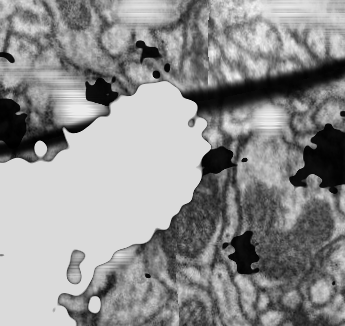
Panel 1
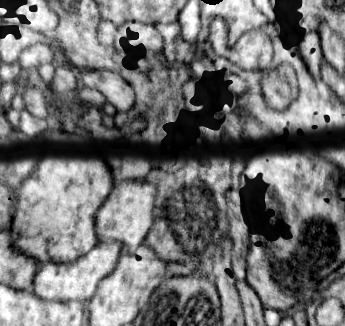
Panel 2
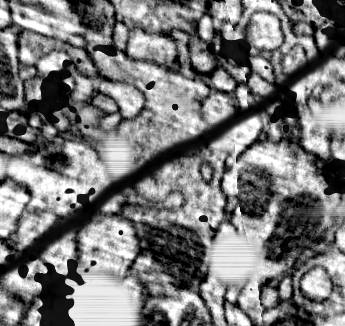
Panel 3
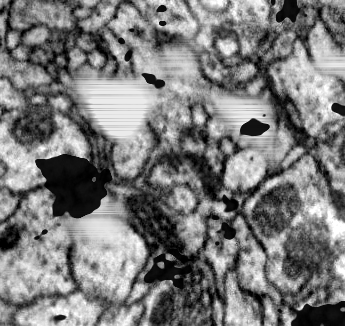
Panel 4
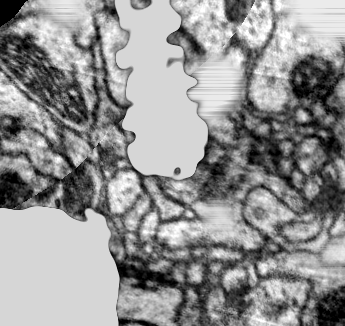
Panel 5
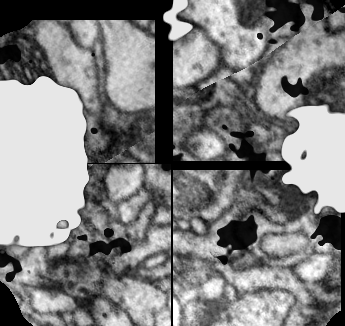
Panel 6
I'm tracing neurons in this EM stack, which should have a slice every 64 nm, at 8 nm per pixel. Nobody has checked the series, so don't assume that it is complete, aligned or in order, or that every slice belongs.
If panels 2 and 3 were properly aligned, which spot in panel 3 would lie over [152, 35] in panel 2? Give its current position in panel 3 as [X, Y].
[167, 40]

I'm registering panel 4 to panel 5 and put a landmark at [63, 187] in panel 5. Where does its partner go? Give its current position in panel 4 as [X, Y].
[292, 218]

